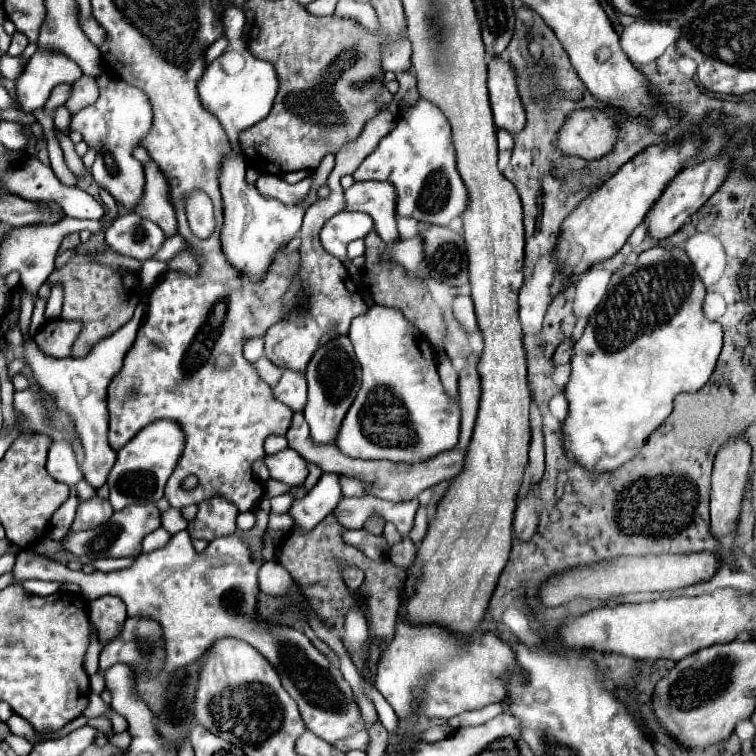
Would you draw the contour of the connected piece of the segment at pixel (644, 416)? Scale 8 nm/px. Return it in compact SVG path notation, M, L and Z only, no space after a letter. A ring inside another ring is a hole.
M662 247L648 249L636 259L636 263L624 265L620 271L616 271L612 275L608 291L602 299L602 305L598 305L598 309L590 317L584 335L574 343L574 357L570 361L572 373L570 373L570 381L564 389L564 395L568 399L568 415L562 421L562 433L564 433L564 439L568 443L568 447L566 447L568 455L572 457L574 463L582 465L588 471L596 471L596 473L616 471L618 467L622 467L626 461L634 459L640 453L640 449L646 443L646 439L650 437L650 433L654 429L658 429L662 425L662 421L670 415L672 401L678 393L696 393L698 389L702 389L706 385L706 381L710 379L710 375L716 367L716 361L718 361L718 355L720 355L720 349L722 349L722 327L716 321L708 321L704 317L704 313L702 313L704 295L706 295L706 289L700 283L688 255L682 249L662 249Z

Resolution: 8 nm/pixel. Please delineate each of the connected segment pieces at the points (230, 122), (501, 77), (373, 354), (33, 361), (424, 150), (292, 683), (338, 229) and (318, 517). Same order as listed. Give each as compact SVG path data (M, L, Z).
M238 7L224 9L222 23L226 27L224 35L228 39L228 47L220 57L216 57L204 69L204 75L198 81L198 95L200 95L200 103L214 117L218 117L220 125L224 127L226 135L234 147L234 153L240 159L244 159L244 153L242 153L240 141L238 141L238 133L256 125L270 113L276 91L278 91L278 77L276 77L274 67L268 61L260 61L250 55L248 45L242 39L242 31L246 23L242 9L238 9Z
M494 57L488 63L488 91L496 127L510 135L520 133L526 125L526 113L518 97L514 69L502 57Z
M372 305L364 315L352 319L348 333L358 363L362 367L362 387L350 411L344 417L342 429L336 439L336 447L354 459L388 459L416 463L426 461L442 451L454 449L460 433L460 407L456 399L450 399L440 383L436 369L436 353L426 341L426 335L414 329L410 321L398 311L382 305Z
M138 305L134 317L120 327L116 333L112 333L110 337L102 339L100 343L94 345L94 349L90 351L88 357L84 359L58 359L58 357L50 357L46 353L40 353L38 345L34 345L34 339L28 337L28 341L24 343L24 359L28 363L28 367L34 373L36 383L48 391L54 393L56 403L60 409L66 409L66 413L74 419L76 423L76 431L80 435L80 441L84 445L84 449L88 451L88 457L84 459L82 473L84 479L94 487L102 487L106 483L106 477L116 461L116 451L110 449L108 445L108 409L106 409L106 387L112 381L112 377L122 369L122 361L126 357L126 353L130 351L130 345L134 343L136 331L142 323L142 313L144 307Z
M420 99L418 105L404 109L400 115L396 127L380 141L378 149L360 163L354 179L390 181L398 189L398 215L434 225L450 225L468 205L468 189L456 169L450 125L438 107L424 99Z
M180 531L172 535L170 543L166 543L162 549L140 553L134 565L122 571L94 571L92 575L86 575L82 571L70 571L66 565L48 557L22 549L16 555L12 575L16 583L26 579L78 583L86 601L102 595L118 595L126 603L130 617L144 615L156 619L162 625L166 645L164 669L158 677L146 677L140 671L136 673L136 691L148 703L154 715L158 715L164 707L166 685L172 671L194 663L216 639L234 637L256 647L274 665L284 689L298 703L300 715L314 735L328 743L336 743L364 731L360 707L354 701L352 689L348 681L344 681L340 669L332 665L302 631L256 619L256 595L260 591L256 579L258 569L260 561L252 559L250 545L240 533L218 537L210 541L202 553L196 553L188 531Z
M342 211L328 219L320 231L322 247L336 255L348 269L352 269L350 259L346 257L346 245L354 239L362 239L368 231L372 231L374 221L366 213Z
M322 473L318 483L288 509L294 519L294 529L312 531L326 515L334 511L334 505L342 499L342 489L336 473Z

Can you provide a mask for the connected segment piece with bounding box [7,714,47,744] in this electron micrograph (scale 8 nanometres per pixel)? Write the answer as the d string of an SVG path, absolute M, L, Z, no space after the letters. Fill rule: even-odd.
M12 715L7 721L7 725L11 732L16 735L26 737L26 739L28 739L28 741L33 744L47 740L46 738L41 738L40 736L38 736L30 723L28 723L28 721L26 721L19 715Z

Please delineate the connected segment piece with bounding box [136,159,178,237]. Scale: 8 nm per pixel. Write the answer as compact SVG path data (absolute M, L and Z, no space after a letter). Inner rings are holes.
M152 159L144 163L144 173L146 173L144 199L138 203L136 213L154 221L164 231L166 237L174 237L174 233L178 233L178 221L174 205L170 201L168 179Z

